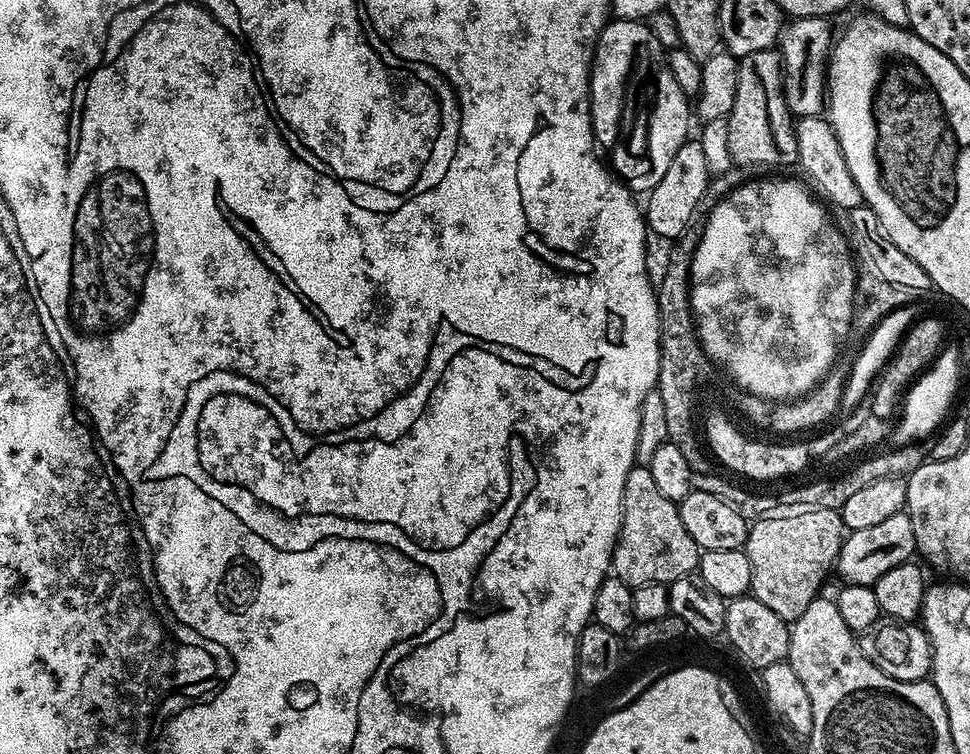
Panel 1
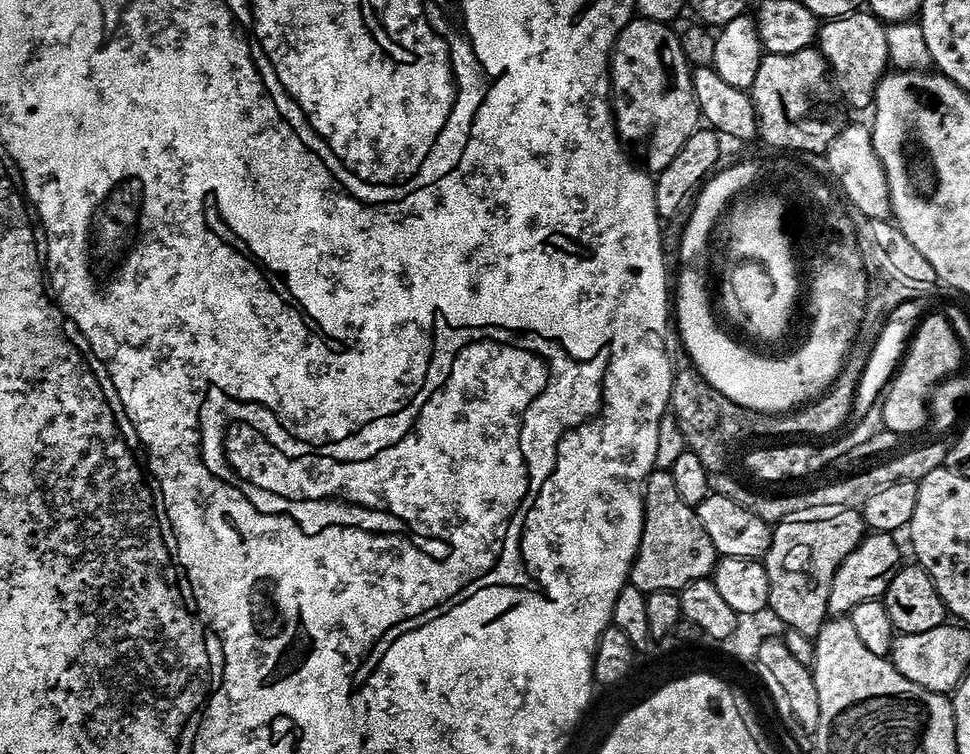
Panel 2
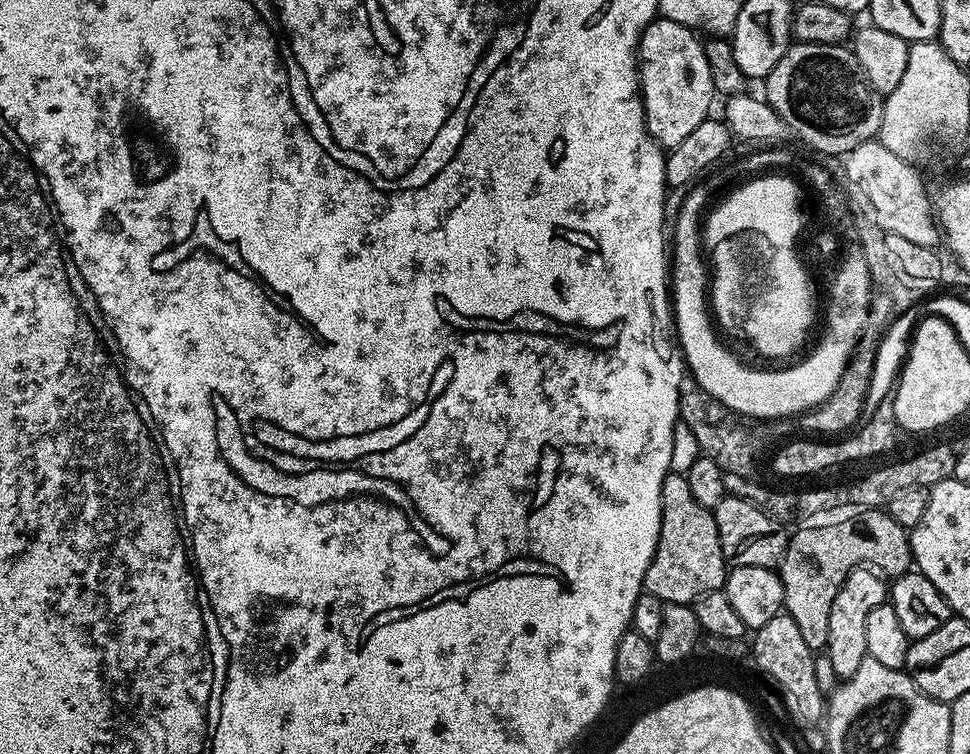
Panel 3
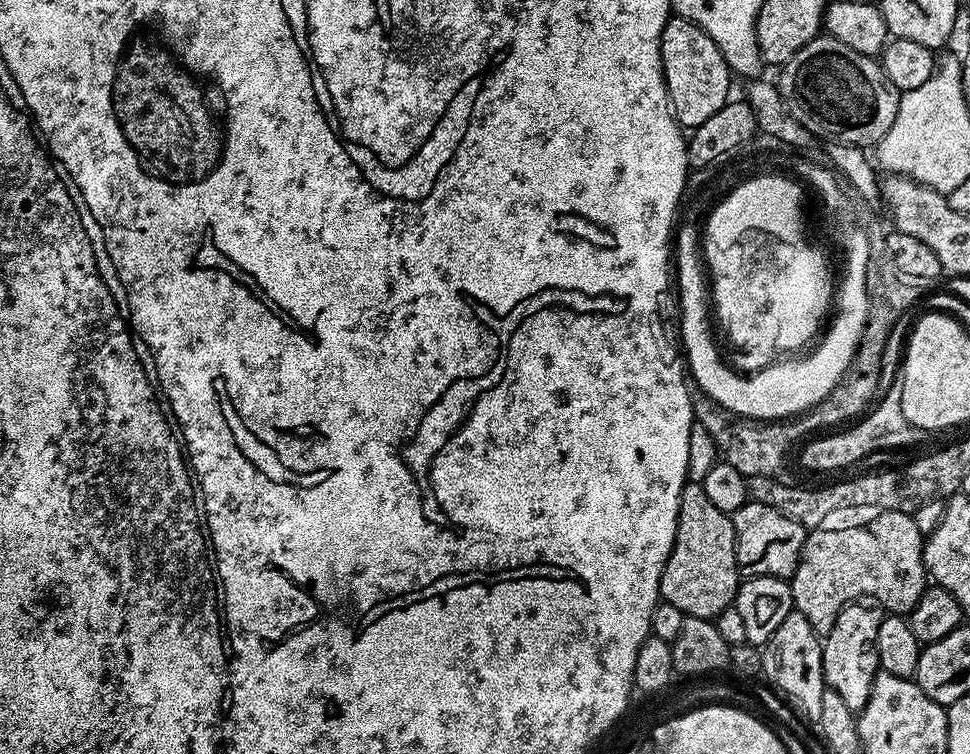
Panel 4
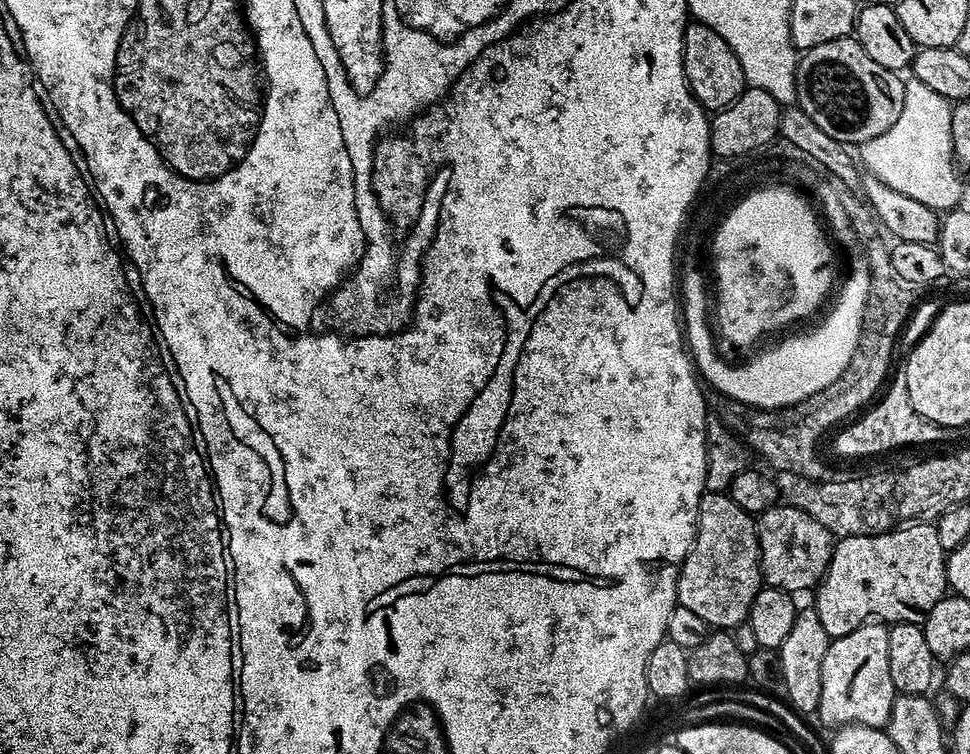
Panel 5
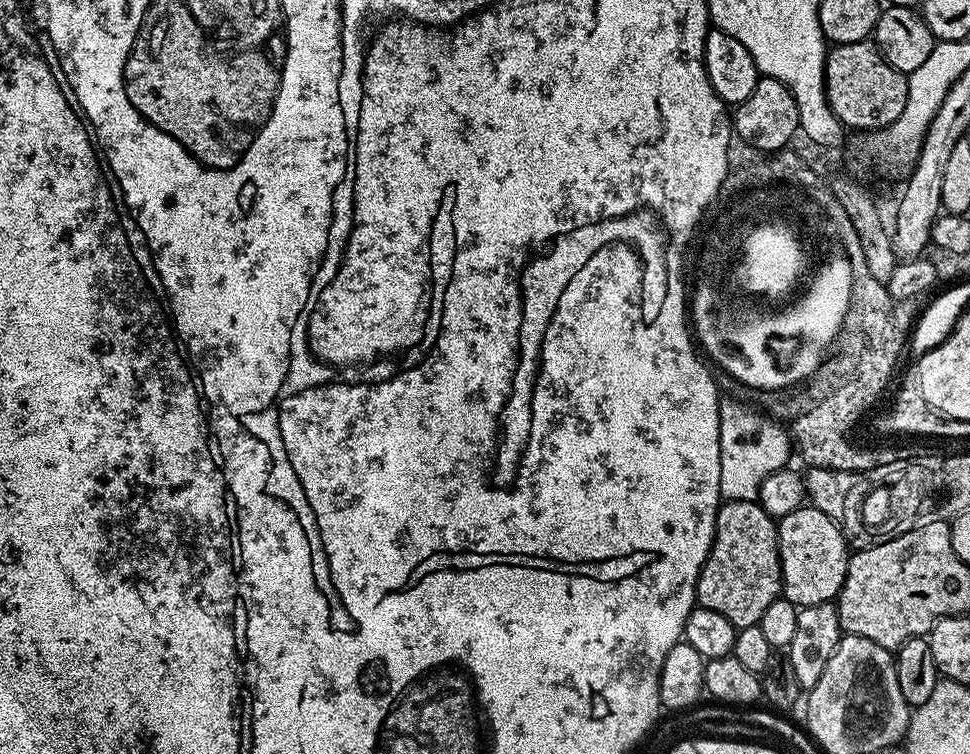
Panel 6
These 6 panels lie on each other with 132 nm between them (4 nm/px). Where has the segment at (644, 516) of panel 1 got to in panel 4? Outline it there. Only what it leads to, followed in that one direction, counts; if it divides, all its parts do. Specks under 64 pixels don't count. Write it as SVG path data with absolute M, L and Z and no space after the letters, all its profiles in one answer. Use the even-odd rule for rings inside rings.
M685 484L678 502L674 546L660 579L663 603L678 606L685 616L712 620L722 610L733 607L741 579L736 566L736 535L731 515L712 505L703 484Z

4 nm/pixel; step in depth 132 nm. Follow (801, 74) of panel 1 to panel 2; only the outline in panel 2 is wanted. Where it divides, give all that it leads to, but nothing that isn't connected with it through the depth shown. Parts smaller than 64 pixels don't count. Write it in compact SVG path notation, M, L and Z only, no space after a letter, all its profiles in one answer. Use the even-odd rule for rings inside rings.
M857 10L849 16L825 19L818 33L818 51L834 77L835 91L837 88L844 95L846 103L867 109L873 99L876 83L890 64L885 21L878 19L868 10Z

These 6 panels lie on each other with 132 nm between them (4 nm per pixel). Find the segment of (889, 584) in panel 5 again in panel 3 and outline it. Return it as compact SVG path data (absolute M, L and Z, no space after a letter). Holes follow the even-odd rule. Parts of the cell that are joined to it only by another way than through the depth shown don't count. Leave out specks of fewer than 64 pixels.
M865 508L857 511L856 516L852 516L849 520L836 520L833 524L820 524L817 528L808 528L812 526L800 526L795 529L788 537L788 545L784 551L784 556L781 558L778 571L780 581L784 587L784 607L783 611L790 618L794 618L795 624L798 626L799 632L802 633L802 639L806 641L806 646L810 646L814 650L824 650L828 646L828 619L830 618L830 606L834 606L834 598L838 594L838 590L846 582L848 575L852 573L853 568L861 566L871 566L873 569L879 570L885 577L895 578L901 576L903 572L909 571L913 567L914 561L912 558L912 541L909 533L902 526L898 526L898 522L894 522L894 518L890 518L890 514L884 508Z

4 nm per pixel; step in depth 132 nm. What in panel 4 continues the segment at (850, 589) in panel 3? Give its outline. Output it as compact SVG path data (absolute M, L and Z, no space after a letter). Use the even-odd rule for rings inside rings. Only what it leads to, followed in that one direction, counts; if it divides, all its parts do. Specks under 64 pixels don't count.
M853 602L847 604L838 614L834 626L823 637L822 670L827 687L835 690L842 697L842 702L854 710L866 706L870 698L872 683L880 668L880 659L876 649L878 626L882 619L882 612L875 603Z

